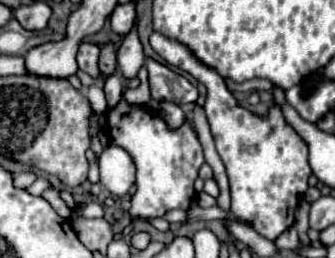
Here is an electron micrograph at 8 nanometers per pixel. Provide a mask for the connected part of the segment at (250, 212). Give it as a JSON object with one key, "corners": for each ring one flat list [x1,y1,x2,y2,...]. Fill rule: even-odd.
{"corners":[[152,32,150,46,168,64,178,64,178,68,184,72,208,72,208,122,216,150,224,160,230,180,232,212,236,222,250,224,260,236,276,240,294,224,294,212,308,188,312,170,308,166,306,142,302,142,296,130,286,124,278,106,270,108,266,116,258,116,242,108,226,88,224,78,216,70,204,66,186,46,168,40,158,32]]}

